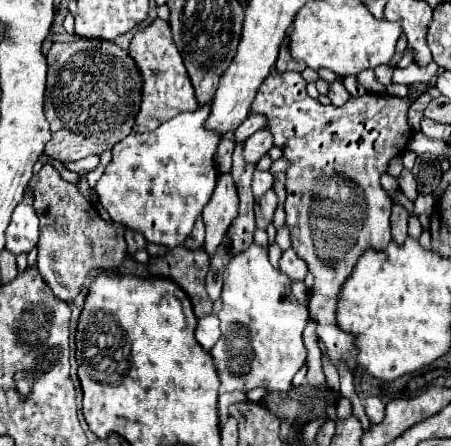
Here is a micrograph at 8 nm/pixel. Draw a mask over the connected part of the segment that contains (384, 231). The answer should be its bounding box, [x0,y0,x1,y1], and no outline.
[252,72,410,372]

